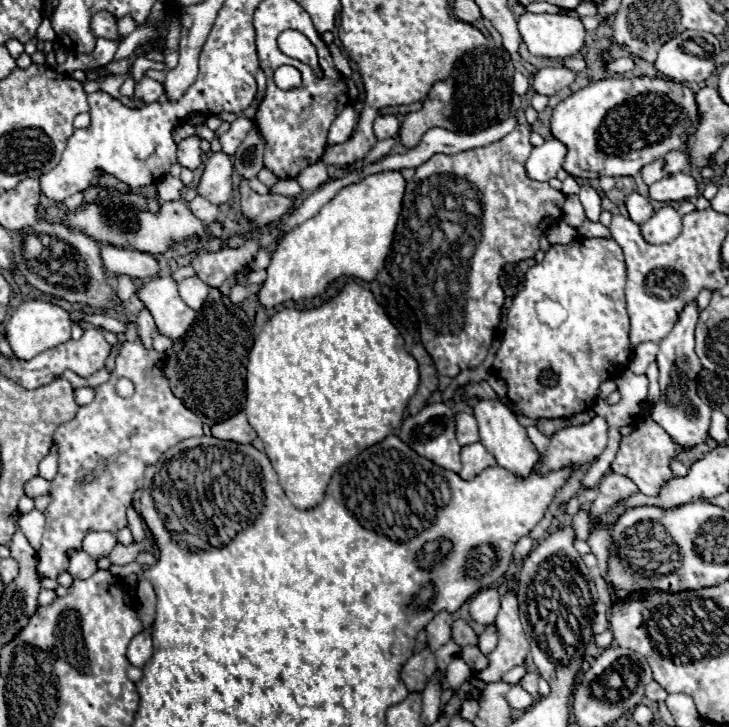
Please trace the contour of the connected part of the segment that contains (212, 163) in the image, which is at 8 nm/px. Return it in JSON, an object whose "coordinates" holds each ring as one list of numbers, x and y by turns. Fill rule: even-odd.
{"coordinates":[[216,152,208,158,202,178,198,182,198,192,220,206,226,204,232,196,232,160,224,152]]}

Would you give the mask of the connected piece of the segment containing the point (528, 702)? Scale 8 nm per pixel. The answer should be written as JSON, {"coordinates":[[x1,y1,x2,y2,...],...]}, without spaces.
{"coordinates":[[524,690,510,692,510,696,508,696,508,702,510,702,510,706,512,706,512,708,516,708,516,710,526,710,526,708,530,708,530,706,534,704,532,696,530,696,528,692,524,692]]}

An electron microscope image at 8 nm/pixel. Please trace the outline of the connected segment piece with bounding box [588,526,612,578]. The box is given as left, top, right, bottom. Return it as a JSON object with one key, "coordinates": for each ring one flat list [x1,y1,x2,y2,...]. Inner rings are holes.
{"coordinates":[[604,526,604,528,600,528,600,530,596,530,596,532,592,532,590,534,590,538,588,538,588,544,590,544,590,548,592,548,592,554,598,558,598,568,600,568,600,574,606,578,606,562,608,562,608,546,612,544,612,540,610,540,610,528,612,526]]}

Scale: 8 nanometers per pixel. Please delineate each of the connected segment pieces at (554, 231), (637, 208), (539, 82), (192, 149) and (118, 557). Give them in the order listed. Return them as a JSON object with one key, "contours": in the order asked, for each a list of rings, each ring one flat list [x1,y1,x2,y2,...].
{"contours":[[[564,220,552,224,548,230,546,230,546,238,550,244,568,244,576,238,576,230,572,226,568,226]],[[632,192,628,198,626,198,626,208,628,208,628,214,630,218,636,222,636,224,644,224,652,218,654,210,652,210,652,204,648,202,648,198,640,196,638,192]],[[554,66,554,68,542,68,540,72,534,74,534,82,532,88,536,94,544,94,544,96,552,96,558,90,566,88,568,84,572,84,576,78,576,74,572,70,568,70,566,66]],[[190,136,186,140,182,140,178,144,178,164,190,170,196,170,200,166,200,138,198,136]],[[134,542,134,544,130,544,130,546,116,544,116,548,110,552,110,562,112,562,112,564,118,564,118,566,130,564,130,562,136,560,138,552,140,552,140,550,146,550,146,548,152,550,150,544,138,544,138,542]]]}

